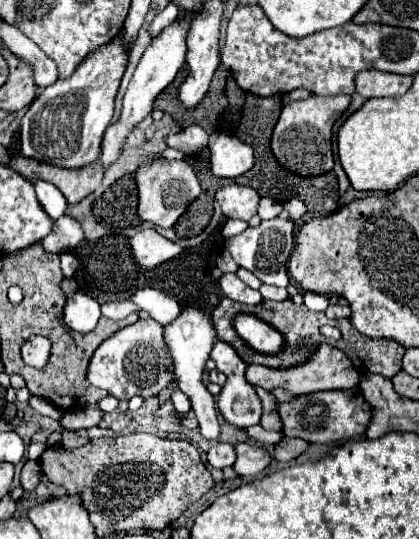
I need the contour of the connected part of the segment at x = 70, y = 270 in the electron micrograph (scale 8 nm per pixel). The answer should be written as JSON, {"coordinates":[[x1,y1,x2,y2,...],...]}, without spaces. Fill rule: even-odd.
{"coordinates":[[69,252,61,254,61,270,63,270,65,278,73,278,73,274,79,270,77,258,73,254,69,254]]}

